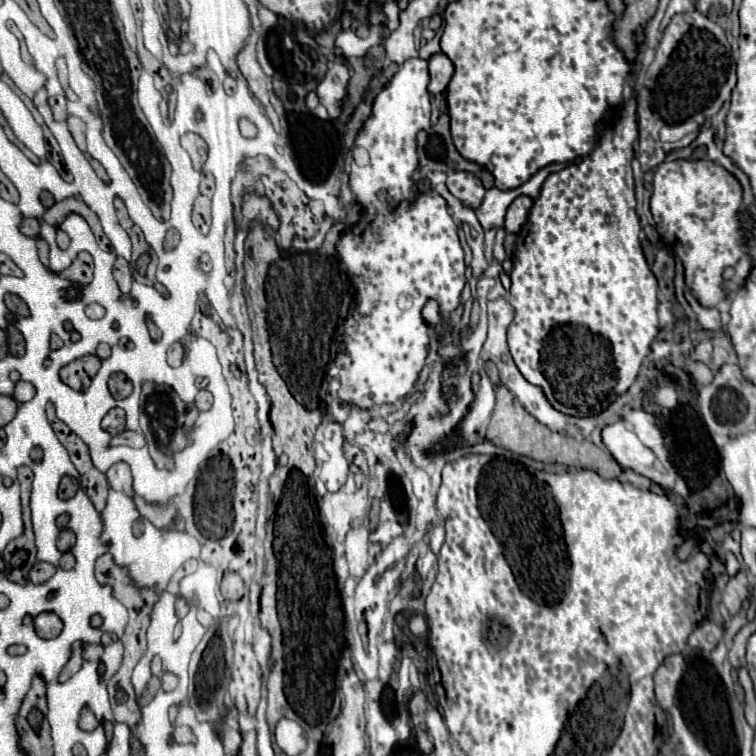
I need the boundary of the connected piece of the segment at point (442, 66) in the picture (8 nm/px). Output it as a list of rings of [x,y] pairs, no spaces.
[[[444,53],[432,55],[428,65],[430,65],[430,85],[428,85],[428,91],[434,93],[434,95],[442,93],[448,87],[452,75],[454,75],[454,65],[452,65],[452,61]]]

